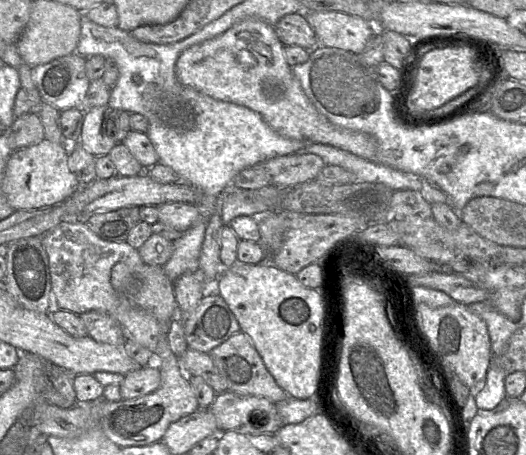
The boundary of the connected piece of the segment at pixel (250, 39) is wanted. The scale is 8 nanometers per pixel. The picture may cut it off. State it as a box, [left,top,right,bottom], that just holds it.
[175,19,376,162]

